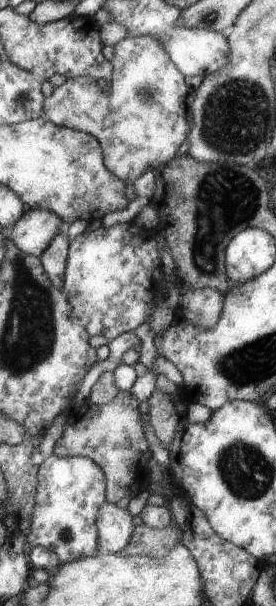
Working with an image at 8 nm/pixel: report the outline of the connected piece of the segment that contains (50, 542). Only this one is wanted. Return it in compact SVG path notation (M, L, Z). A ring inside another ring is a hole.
M55 453L41 465L38 481L30 531L25 539L27 547L42 546L54 550L64 564L98 555L98 515L108 503L107 477L101 466L84 456L62 457Z

